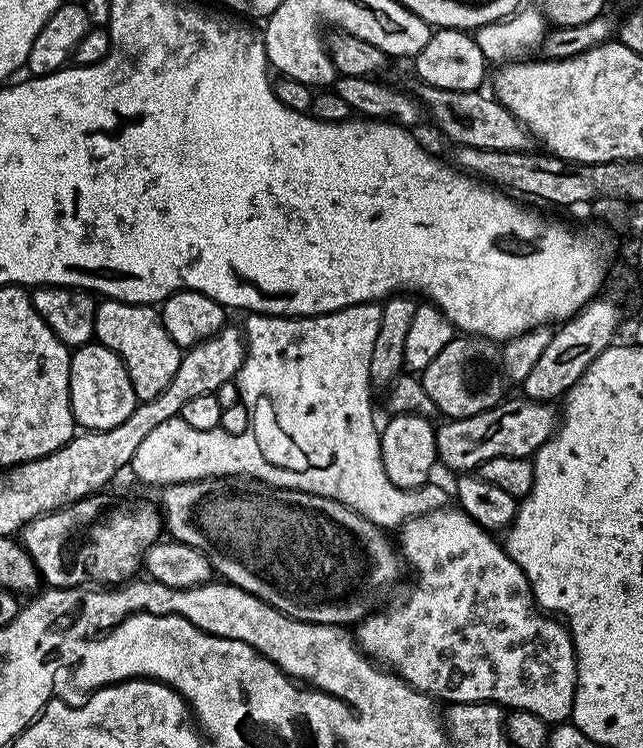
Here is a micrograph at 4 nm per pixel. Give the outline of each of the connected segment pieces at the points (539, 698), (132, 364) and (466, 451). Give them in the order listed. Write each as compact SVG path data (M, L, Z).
M445 506L436 512L427 512L424 516L415 516L413 520L407 520L399 529L398 551L410 567L416 571L416 585L409 592L396 596L384 612L373 611L372 615L364 617L359 624L355 625L354 636L358 641L358 647L369 660L385 669L391 670L407 681L412 688L420 692L426 692L437 701L448 700L452 704L483 704L491 702L509 709L530 711L538 718L547 721L549 725L555 726L567 721L572 714L572 707L576 698L576 648L572 645L572 633L555 615L545 614L539 607L534 606L532 598L532 587L528 585L526 574L508 557L499 543L491 540L489 529L469 518L456 506Z
M101 299L96 305L95 339L105 344L126 366L137 401L153 400L170 386L170 378L178 374L182 349L166 334L160 313L146 304L127 304L121 300Z
M505 399L496 407L473 416L445 419L445 424L436 428L437 461L455 474L468 474L490 462L490 458L535 457L538 449L556 433L558 412L552 409L555 407L551 403L519 399Z

